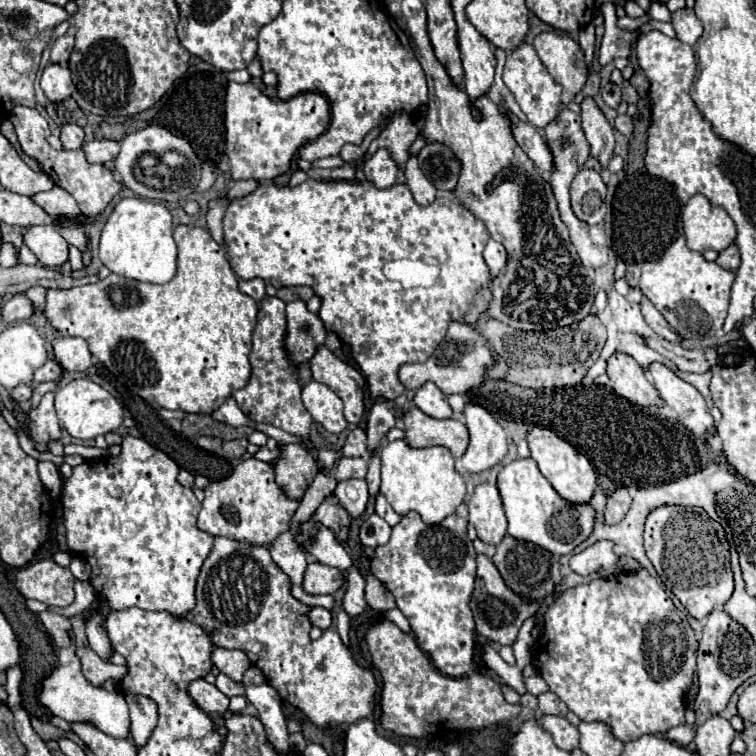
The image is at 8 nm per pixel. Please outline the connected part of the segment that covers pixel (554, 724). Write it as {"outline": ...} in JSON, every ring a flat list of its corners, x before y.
{"outline":[[542,716,540,726,548,730,554,736,554,744,566,752,572,752,580,746,580,736,578,728,574,728,566,718,558,716]]}

